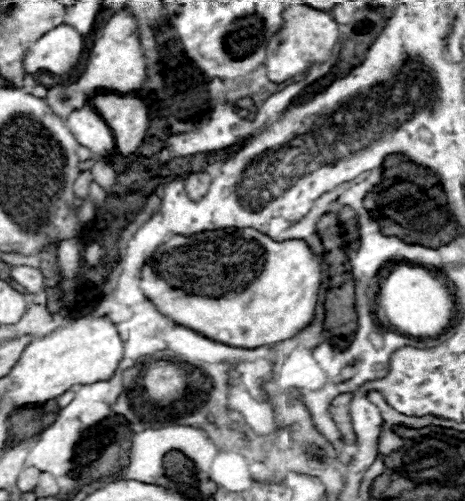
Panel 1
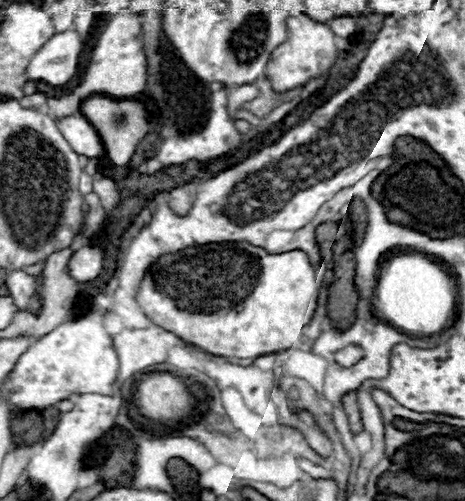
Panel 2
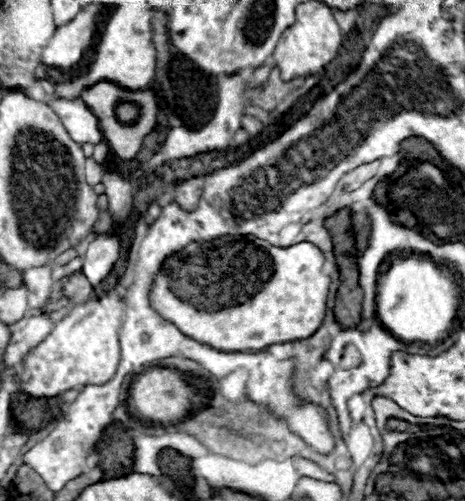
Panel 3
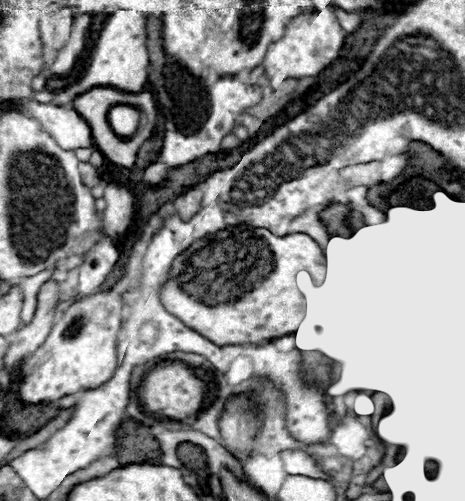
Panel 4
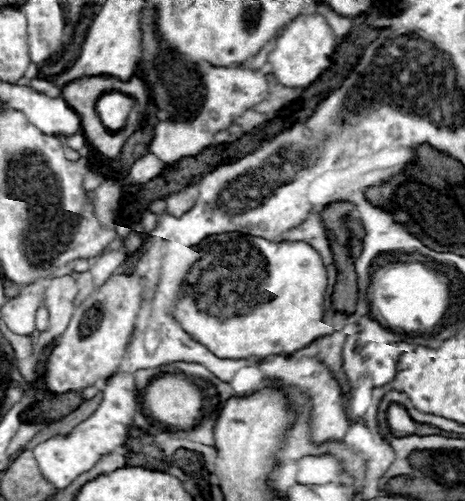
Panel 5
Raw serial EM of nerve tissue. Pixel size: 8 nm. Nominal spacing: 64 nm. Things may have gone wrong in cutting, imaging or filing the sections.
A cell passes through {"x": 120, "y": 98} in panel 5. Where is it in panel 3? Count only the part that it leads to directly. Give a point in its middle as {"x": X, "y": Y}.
{"x": 128, "y": 112}

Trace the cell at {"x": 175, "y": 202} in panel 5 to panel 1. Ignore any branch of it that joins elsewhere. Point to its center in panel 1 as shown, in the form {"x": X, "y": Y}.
{"x": 196, "y": 185}

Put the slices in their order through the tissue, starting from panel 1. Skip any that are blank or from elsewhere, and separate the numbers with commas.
1, 2, 3, 4, 5

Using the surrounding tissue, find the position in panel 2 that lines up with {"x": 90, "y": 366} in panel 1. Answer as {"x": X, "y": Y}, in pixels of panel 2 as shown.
{"x": 84, "y": 375}

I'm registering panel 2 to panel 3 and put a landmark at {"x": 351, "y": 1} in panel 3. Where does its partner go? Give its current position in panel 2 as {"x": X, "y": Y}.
{"x": 348, "y": 13}

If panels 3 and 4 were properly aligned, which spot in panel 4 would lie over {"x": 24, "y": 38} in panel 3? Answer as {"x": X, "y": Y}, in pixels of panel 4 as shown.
{"x": 20, "y": 52}

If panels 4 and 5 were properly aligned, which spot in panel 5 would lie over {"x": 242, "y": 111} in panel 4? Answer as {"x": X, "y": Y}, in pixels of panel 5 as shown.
{"x": 241, "y": 104}

